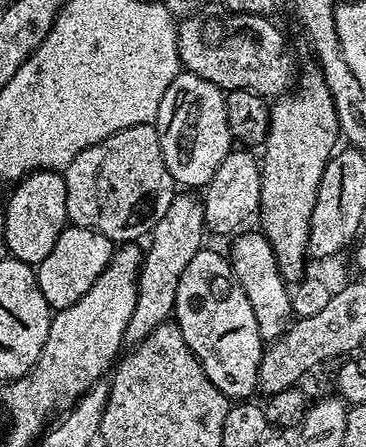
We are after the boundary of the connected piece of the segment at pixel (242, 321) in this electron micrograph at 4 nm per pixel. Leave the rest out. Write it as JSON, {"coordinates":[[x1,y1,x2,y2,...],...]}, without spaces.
{"coordinates":[[201,250,192,258,180,276,172,316,180,334,184,334,184,342,188,342,192,354,200,362,204,374,208,374,216,390,220,390,234,402,241,402,258,392,258,371,262,361,264,341,256,326,256,314,252,314,252,305,248,303,248,297,244,295,240,282,236,282,230,261,223,253,221,256,218,252]]}

